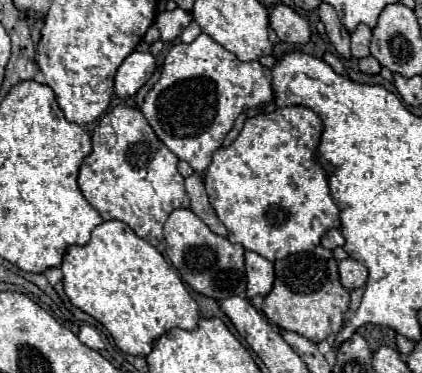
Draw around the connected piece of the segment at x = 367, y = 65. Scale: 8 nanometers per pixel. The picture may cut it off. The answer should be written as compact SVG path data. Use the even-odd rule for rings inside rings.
M365 56L359 60L359 68L365 72L365 74L377 74L381 70L379 62L373 58L373 56Z

